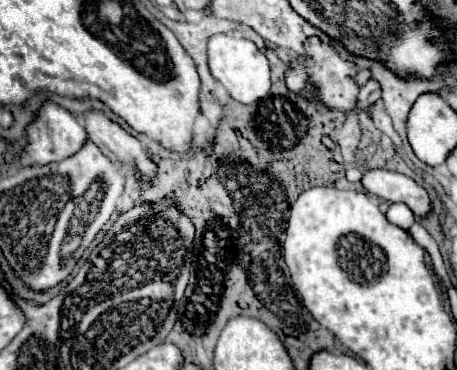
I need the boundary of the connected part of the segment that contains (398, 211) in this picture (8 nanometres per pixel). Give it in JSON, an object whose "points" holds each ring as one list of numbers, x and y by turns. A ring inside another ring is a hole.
{"points":[[401,202,389,206,389,210,387,210,387,220,389,220,391,224,403,228,403,230,409,230,409,226,415,222,415,220,413,220,413,212,409,210,409,206,407,206,407,204,401,204]]}

